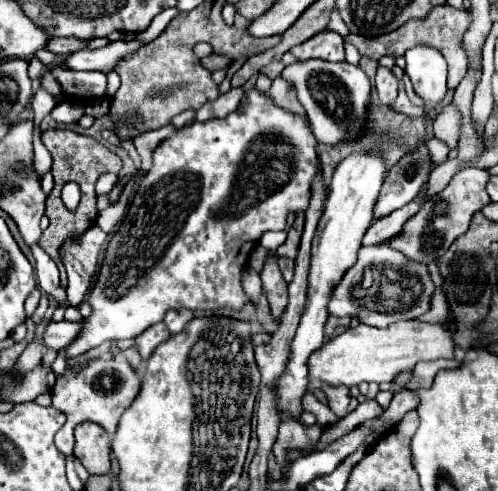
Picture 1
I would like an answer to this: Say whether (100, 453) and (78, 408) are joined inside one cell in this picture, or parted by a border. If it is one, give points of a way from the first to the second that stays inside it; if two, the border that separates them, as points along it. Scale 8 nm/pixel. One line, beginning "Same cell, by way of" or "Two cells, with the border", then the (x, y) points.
Two cells, with the border (73, 455), (73, 432), (76, 425), (84, 421), (91, 421), (101, 425), (112, 435)

